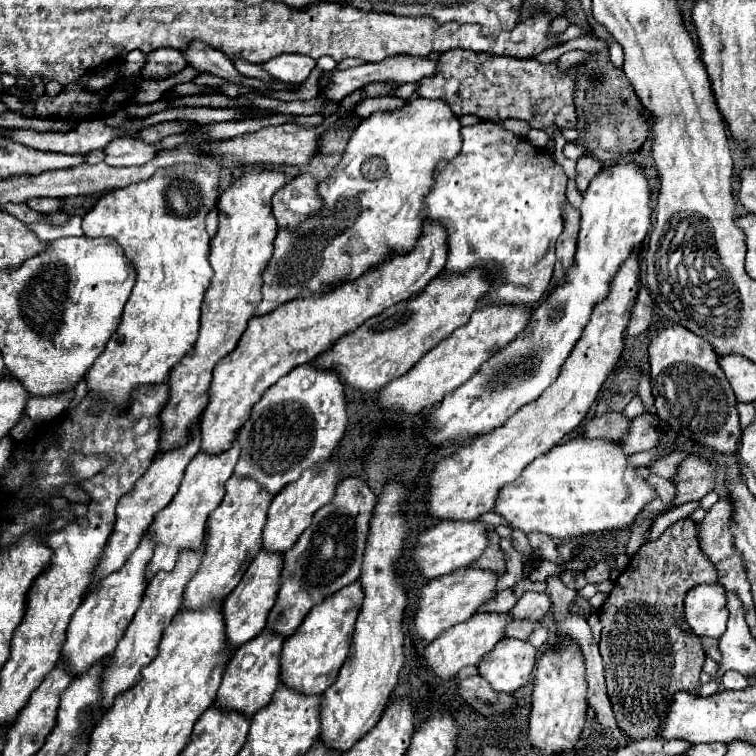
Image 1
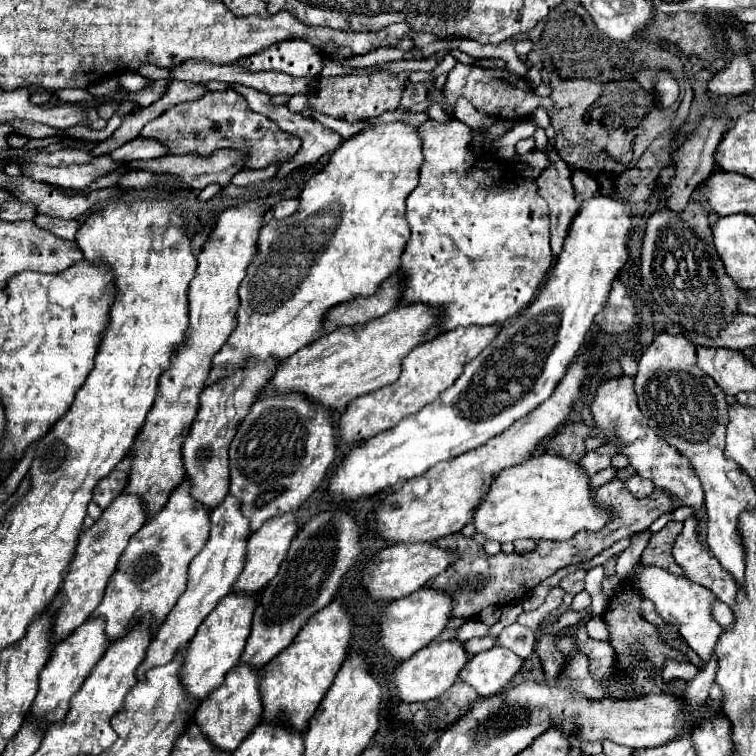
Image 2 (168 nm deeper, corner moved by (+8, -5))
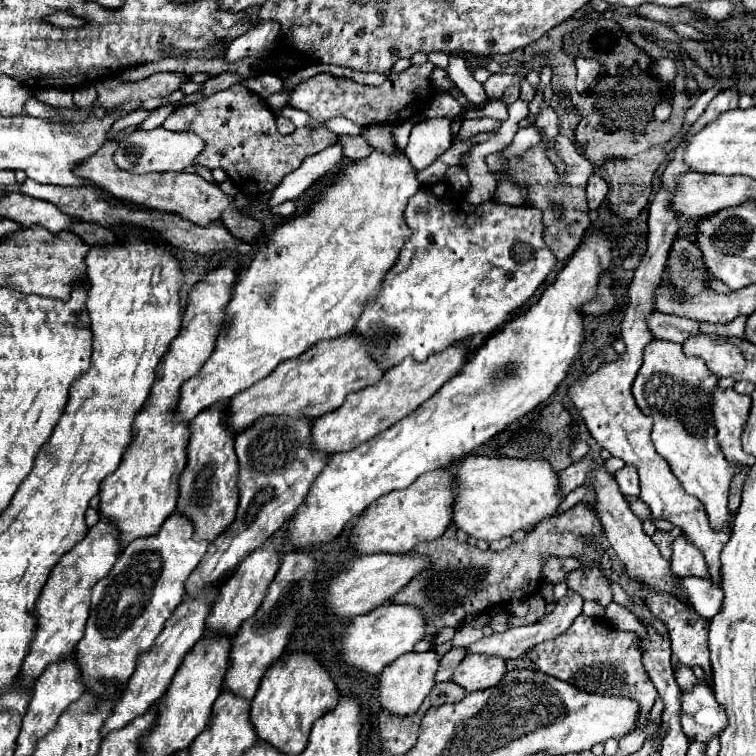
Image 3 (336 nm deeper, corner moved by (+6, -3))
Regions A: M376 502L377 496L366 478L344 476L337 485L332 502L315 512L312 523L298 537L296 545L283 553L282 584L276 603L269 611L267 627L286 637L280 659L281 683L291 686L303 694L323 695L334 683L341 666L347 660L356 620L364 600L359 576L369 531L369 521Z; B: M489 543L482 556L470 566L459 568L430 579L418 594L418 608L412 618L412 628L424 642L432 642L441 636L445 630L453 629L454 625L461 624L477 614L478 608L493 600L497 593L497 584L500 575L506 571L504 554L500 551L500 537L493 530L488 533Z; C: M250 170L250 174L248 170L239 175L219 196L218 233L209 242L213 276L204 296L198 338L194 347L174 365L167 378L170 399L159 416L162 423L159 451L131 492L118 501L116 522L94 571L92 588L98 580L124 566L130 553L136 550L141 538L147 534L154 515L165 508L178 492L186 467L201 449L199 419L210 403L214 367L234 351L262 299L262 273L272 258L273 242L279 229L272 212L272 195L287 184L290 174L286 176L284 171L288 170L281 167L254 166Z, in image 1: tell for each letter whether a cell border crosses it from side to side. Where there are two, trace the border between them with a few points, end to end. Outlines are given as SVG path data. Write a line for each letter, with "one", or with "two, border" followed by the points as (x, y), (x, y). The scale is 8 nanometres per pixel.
A: two, border (358, 581), (344, 585), (320, 603), (317, 603), (304, 616), (301, 624), (286, 637)
B: two, border (470, 565), (492, 569), (499, 575)
C: two, border (198, 423), (195, 422), (189, 428), (184, 442), (159, 451)

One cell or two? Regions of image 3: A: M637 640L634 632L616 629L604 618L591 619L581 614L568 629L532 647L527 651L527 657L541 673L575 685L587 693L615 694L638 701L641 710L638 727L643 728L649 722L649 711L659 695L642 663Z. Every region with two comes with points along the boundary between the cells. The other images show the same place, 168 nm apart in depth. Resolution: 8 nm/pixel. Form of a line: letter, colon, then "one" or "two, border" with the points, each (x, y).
A: one

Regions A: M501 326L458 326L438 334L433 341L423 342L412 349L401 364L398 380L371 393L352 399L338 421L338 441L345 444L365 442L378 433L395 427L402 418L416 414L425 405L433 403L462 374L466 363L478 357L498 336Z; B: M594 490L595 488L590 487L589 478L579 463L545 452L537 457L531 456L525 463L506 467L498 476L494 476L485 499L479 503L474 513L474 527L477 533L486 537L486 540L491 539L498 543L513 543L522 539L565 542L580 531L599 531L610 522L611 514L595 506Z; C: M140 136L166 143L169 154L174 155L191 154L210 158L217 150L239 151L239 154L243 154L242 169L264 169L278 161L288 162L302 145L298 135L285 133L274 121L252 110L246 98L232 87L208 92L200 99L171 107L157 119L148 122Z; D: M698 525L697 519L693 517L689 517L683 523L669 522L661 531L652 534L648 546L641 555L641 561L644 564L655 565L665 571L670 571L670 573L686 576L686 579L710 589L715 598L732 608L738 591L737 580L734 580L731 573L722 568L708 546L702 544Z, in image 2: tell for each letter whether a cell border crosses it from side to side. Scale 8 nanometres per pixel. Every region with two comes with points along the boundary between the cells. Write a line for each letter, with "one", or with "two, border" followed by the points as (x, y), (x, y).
A: one
B: one
C: one
D: two, border (683, 523), (681, 530), (673, 541), (671, 554), (684, 575)

